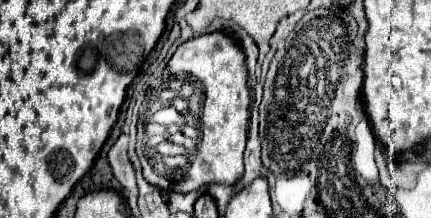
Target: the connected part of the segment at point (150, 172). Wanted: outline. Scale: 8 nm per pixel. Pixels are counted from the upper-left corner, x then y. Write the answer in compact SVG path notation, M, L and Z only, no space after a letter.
M221 31L205 33L199 37L193 37L177 47L173 57L169 59L167 69L175 75L187 73L199 79L205 87L205 105L203 105L203 127L200 146L197 149L195 159L191 161L189 169L183 173L179 181L171 177L171 169L165 163L167 159L151 159L147 153L137 149L137 157L143 167L143 177L149 185L155 185L165 191L179 191L189 193L193 189L199 189L207 183L227 183L233 185L243 175L243 153L247 143L247 127L249 127L249 105L251 105L251 93L247 85L247 65L245 65L245 53L237 45L235 39Z

